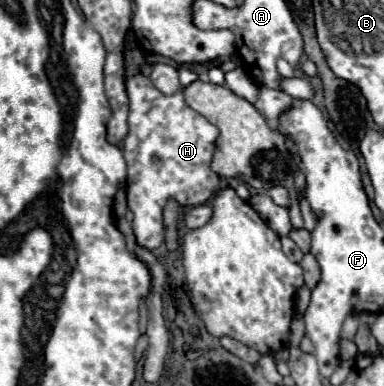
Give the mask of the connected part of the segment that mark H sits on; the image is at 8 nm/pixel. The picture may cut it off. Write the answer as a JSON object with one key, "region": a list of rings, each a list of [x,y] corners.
{"region":[[[133,75],[127,79],[127,95],[129,95],[129,117],[127,117],[127,123],[129,123],[129,133],[123,141],[123,153],[125,153],[125,161],[127,161],[127,203],[129,203],[129,209],[133,211],[135,219],[133,219],[133,233],[135,233],[135,239],[137,239],[137,245],[145,247],[145,249],[155,249],[163,243],[163,205],[167,203],[167,199],[180,199],[180,205],[195,207],[195,205],[201,205],[205,203],[219,187],[219,175],[211,169],[211,159],[213,159],[213,151],[215,151],[215,139],[219,137],[219,129],[215,125],[211,125],[203,115],[199,115],[197,111],[193,111],[185,99],[183,99],[183,93],[175,93],[175,95],[163,95],[153,83],[149,77],[145,75]]]}

